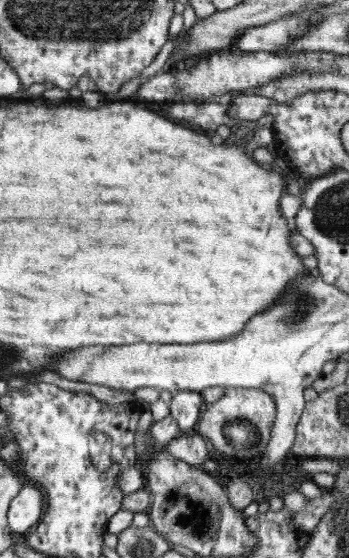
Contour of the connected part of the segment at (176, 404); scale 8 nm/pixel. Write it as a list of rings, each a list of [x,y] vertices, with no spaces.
[[[180,391],[176,392],[170,403],[170,413],[175,423],[179,424],[180,432],[185,434],[195,429],[195,423],[199,419],[203,396],[200,392]]]

